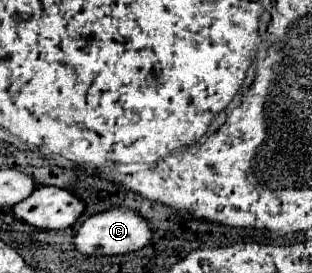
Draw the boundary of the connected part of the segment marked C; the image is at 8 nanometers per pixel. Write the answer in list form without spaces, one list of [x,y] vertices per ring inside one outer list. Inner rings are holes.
[[[116,207],[116,209],[102,211],[102,213],[88,217],[76,231],[74,245],[84,255],[118,255],[118,253],[130,253],[130,251],[142,249],[144,245],[148,245],[152,235],[154,231],[146,217],[142,217],[134,209]]]

